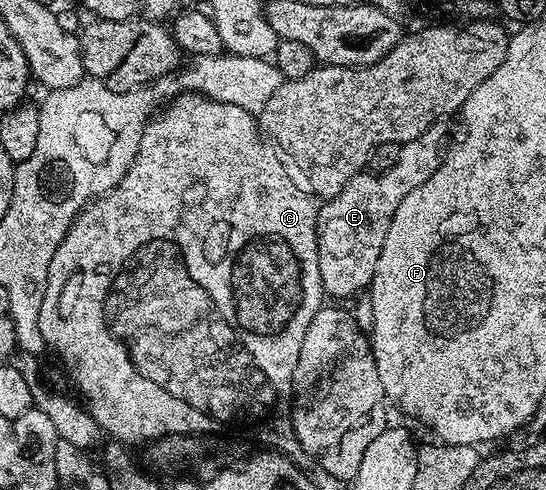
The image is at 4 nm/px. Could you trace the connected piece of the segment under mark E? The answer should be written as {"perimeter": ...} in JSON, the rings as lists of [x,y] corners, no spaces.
{"perimeter":[[[431,127],[422,136],[406,143],[398,151],[397,165],[381,174],[359,173],[341,194],[319,204],[319,265],[323,290],[328,297],[351,296],[370,285],[393,214],[406,194],[432,176],[442,159],[439,142],[443,132],[440,128]]]}

